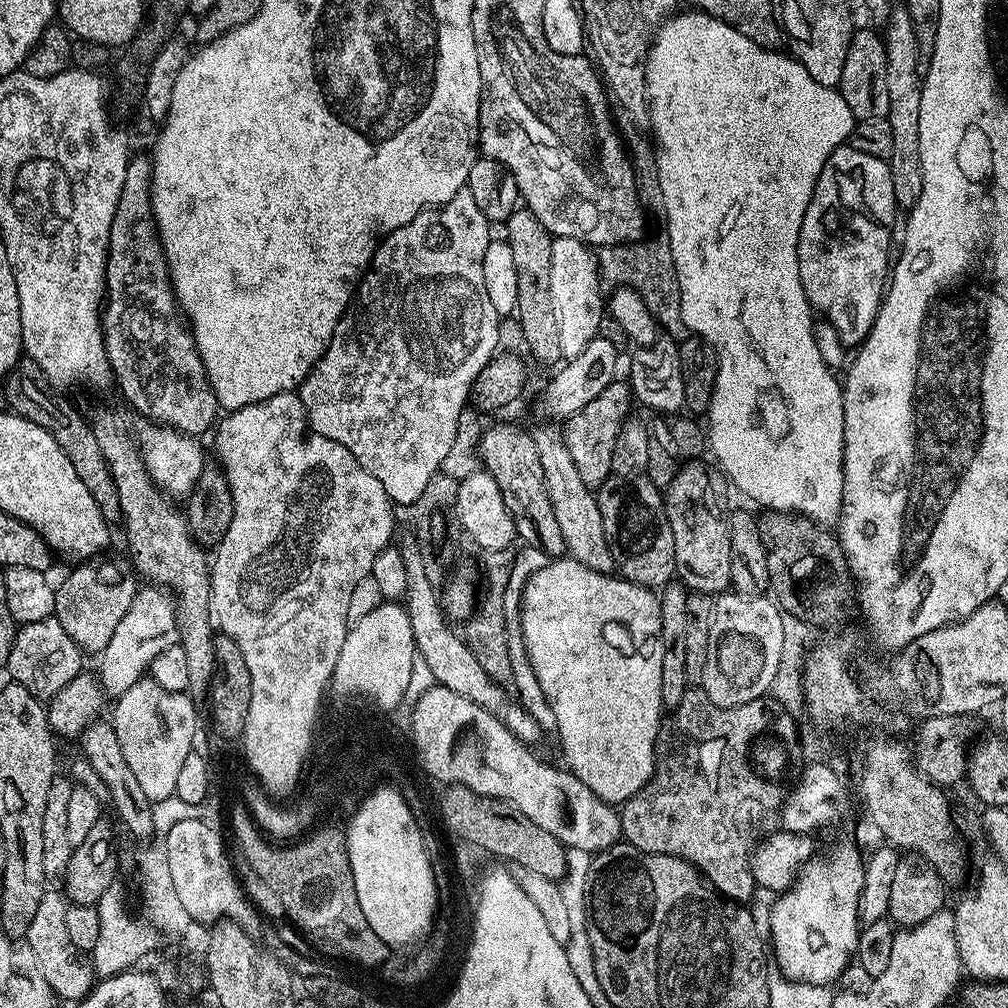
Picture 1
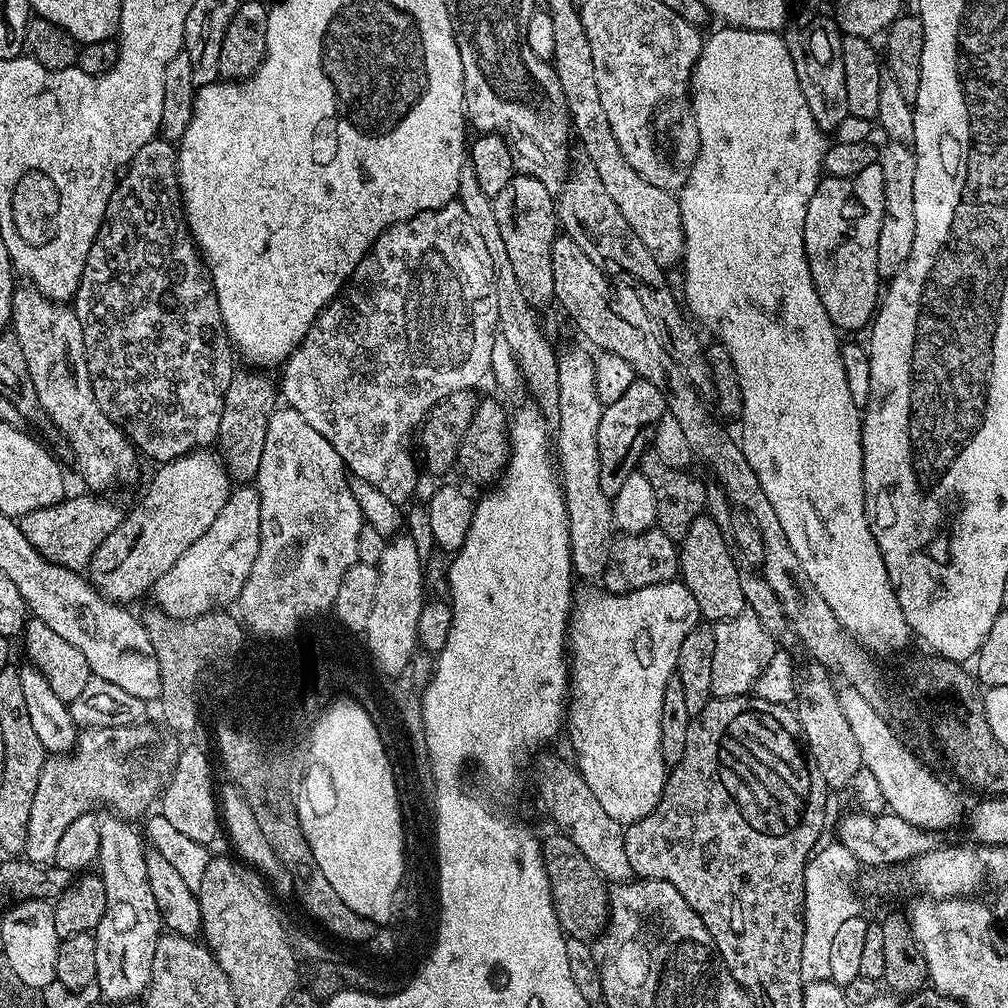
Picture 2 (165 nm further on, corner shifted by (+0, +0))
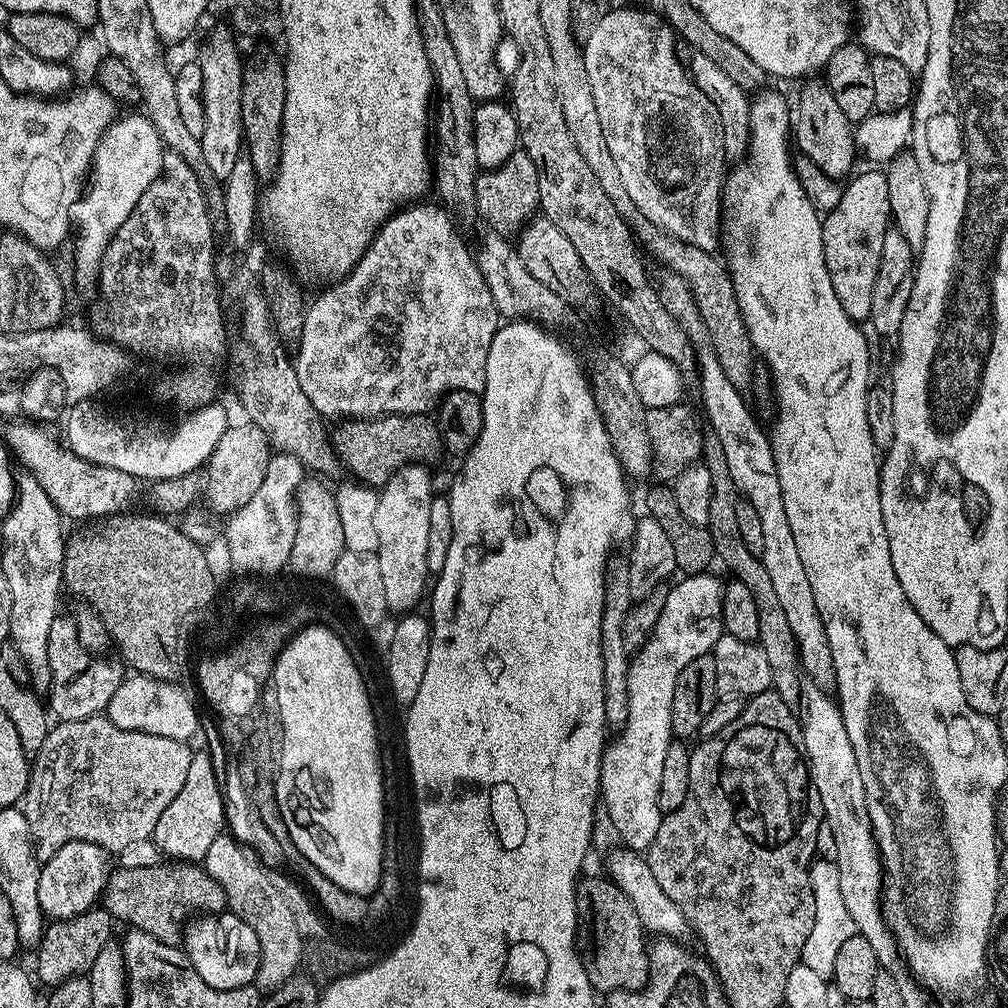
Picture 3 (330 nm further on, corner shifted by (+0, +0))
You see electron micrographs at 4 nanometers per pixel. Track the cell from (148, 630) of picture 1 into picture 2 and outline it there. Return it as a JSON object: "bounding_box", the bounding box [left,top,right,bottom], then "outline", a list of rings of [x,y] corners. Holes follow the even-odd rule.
{"bounding_box":[150,486,260,618],"outline":[[[236,486],[230,495],[226,506],[222,506],[218,518],[214,518],[210,530],[158,578],[158,582],[150,589],[150,596],[153,596],[155,607],[166,613],[168,616],[180,616],[193,618],[213,611],[217,606],[224,606],[228,599],[239,597],[242,586],[254,566],[254,558],[258,558],[260,549],[260,495],[257,494],[255,487]]]}

